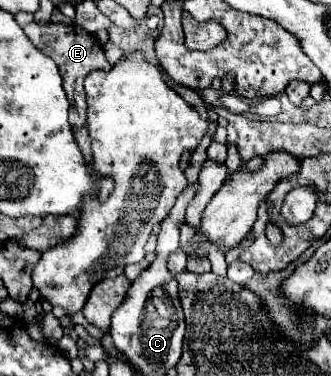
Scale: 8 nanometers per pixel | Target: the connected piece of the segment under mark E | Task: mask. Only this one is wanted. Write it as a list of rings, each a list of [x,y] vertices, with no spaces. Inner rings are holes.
[[[27,24],[25,28],[25,34],[29,36],[29,40],[33,42],[35,48],[39,48],[45,56],[49,56],[59,72],[61,72],[61,78],[63,78],[63,88],[67,92],[67,98],[69,98],[69,124],[75,128],[75,126],[83,126],[85,124],[85,110],[87,110],[87,104],[85,104],[85,90],[83,90],[83,80],[85,76],[91,72],[91,70],[109,70],[111,64],[107,62],[105,54],[103,54],[103,48],[101,44],[97,42],[97,38],[89,32],[83,32],[79,28],[74,28],[71,25],[64,24]]]

